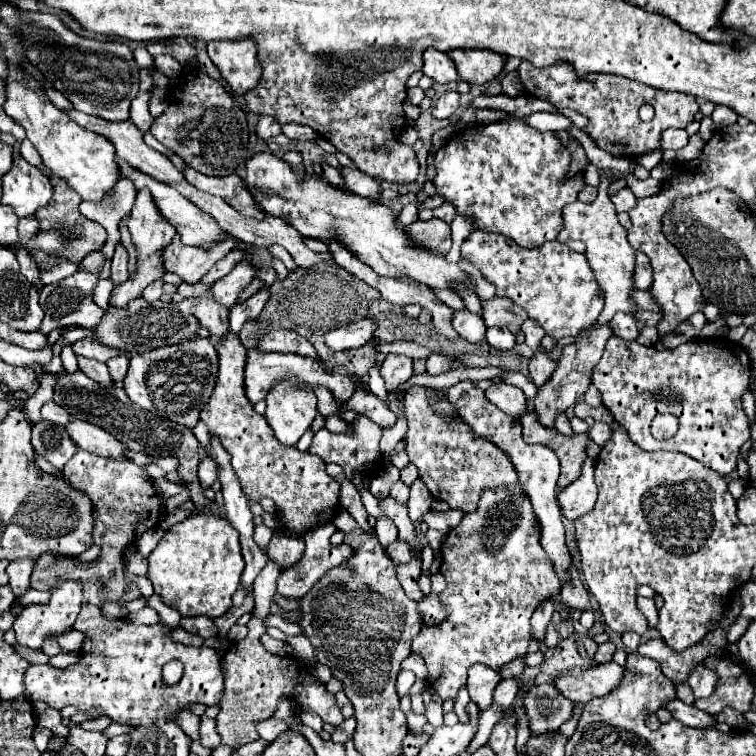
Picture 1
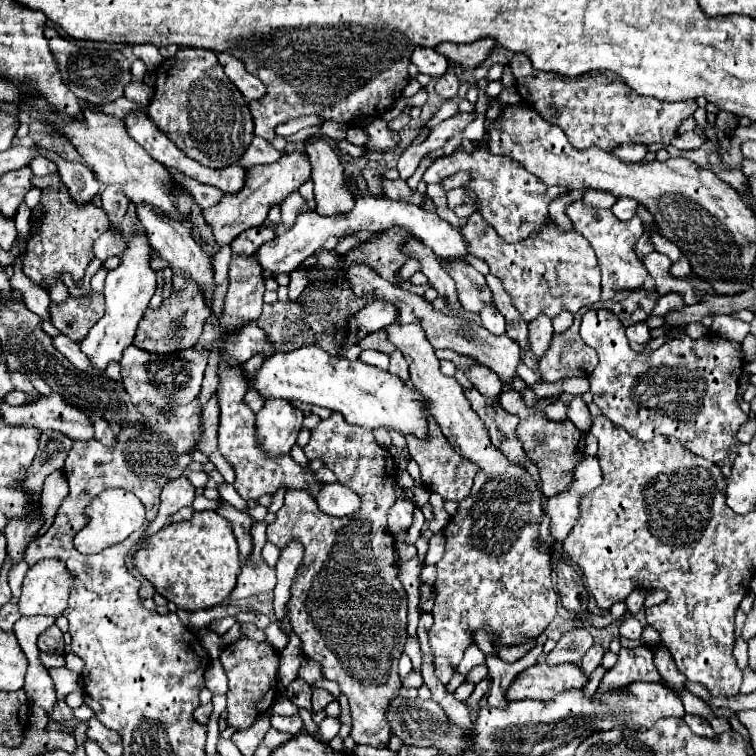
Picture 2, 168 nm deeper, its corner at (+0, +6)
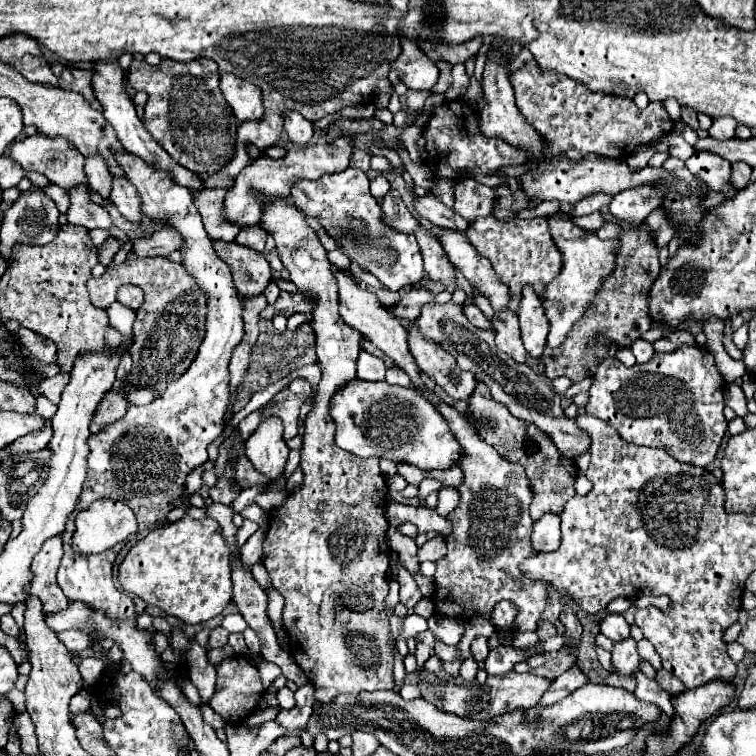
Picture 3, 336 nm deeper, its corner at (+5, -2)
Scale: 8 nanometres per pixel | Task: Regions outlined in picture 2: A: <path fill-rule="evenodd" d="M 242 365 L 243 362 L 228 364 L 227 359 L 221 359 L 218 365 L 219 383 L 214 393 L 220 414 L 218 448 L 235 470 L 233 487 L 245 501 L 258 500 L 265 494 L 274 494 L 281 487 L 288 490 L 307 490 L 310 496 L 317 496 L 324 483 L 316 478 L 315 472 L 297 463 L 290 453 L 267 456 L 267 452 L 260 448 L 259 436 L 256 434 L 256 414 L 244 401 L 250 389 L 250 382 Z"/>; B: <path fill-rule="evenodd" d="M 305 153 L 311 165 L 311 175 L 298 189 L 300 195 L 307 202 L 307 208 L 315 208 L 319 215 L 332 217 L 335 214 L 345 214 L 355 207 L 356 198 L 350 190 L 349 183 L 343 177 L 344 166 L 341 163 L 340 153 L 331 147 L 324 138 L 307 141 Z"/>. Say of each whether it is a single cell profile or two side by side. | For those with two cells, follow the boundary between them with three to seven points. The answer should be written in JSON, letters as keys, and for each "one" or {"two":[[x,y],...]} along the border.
{"A":"one","B":{"two":[[310,176],[313,183],[313,198],[316,208]]}}

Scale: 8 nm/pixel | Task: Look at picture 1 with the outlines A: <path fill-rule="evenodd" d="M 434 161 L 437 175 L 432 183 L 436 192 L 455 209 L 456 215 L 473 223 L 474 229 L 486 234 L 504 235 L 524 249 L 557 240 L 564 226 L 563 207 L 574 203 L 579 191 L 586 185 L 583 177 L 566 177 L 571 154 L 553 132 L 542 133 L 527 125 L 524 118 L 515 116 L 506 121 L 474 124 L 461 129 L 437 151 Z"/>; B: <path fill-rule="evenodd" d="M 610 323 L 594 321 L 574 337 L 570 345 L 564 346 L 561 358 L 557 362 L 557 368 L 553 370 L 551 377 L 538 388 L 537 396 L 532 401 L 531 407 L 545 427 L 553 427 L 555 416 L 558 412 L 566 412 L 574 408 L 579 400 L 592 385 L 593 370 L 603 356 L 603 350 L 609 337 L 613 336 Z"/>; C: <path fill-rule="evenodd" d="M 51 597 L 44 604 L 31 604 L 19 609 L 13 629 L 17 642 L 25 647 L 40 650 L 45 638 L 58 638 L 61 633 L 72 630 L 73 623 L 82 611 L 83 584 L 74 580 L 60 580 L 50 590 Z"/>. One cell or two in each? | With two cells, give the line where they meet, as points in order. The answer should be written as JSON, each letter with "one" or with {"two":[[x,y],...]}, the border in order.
{"A":"one","B":"one","C":"one"}

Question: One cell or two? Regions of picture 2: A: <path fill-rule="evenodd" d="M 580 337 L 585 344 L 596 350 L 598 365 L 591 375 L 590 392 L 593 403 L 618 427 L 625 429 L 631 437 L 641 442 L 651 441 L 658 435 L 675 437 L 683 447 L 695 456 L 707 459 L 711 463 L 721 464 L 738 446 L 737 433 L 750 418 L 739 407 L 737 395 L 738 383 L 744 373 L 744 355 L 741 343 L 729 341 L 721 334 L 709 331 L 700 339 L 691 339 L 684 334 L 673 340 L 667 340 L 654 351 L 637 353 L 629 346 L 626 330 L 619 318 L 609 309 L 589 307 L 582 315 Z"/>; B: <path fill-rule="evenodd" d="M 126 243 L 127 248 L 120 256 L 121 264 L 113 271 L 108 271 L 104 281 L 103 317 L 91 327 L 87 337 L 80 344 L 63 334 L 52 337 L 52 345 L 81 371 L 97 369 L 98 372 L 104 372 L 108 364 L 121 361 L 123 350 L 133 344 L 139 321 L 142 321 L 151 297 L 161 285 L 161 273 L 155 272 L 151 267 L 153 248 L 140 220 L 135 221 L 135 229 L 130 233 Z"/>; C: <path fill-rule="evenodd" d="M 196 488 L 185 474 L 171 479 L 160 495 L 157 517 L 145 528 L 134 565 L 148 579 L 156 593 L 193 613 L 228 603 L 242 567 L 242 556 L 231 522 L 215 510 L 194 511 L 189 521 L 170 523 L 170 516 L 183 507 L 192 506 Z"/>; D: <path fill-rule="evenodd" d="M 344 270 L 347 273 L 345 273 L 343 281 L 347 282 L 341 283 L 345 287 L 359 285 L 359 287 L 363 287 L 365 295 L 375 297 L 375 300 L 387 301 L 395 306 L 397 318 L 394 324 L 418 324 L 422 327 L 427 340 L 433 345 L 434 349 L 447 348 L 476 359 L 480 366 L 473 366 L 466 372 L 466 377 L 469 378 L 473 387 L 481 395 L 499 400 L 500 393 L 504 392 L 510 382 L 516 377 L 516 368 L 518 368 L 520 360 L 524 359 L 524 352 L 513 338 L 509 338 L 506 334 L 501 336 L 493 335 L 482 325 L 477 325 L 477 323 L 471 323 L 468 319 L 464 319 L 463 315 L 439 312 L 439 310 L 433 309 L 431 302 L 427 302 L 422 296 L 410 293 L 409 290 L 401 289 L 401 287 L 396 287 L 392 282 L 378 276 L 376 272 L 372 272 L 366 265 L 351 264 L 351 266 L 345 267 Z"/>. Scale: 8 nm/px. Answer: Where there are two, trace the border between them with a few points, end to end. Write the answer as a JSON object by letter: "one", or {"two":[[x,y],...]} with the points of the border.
{"A":"one","B":{"two":[[80,344],[80,349],[87,356],[93,368]]},"C":{"two":[[170,523],[165,524],[157,532],[143,540]]},"D":{"two":[[480,366],[484,365],[490,368],[506,387]]}}

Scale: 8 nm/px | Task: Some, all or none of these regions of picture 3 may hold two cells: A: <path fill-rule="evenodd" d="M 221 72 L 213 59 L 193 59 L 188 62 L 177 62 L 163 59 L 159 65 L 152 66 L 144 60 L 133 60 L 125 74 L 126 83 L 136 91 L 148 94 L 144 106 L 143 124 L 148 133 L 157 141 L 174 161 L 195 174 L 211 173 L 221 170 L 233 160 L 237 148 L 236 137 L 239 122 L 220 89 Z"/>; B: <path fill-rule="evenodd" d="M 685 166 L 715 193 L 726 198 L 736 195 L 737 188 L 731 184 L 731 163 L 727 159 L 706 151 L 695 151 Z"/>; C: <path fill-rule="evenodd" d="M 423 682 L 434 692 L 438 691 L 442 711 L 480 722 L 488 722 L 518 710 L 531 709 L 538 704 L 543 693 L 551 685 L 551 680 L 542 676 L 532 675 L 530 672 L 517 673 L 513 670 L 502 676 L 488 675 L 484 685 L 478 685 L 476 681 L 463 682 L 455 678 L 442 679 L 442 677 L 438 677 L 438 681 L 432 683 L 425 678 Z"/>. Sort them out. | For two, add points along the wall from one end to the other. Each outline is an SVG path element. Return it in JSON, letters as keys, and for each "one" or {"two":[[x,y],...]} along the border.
{"A":"one","B":"one","C":"one"}

